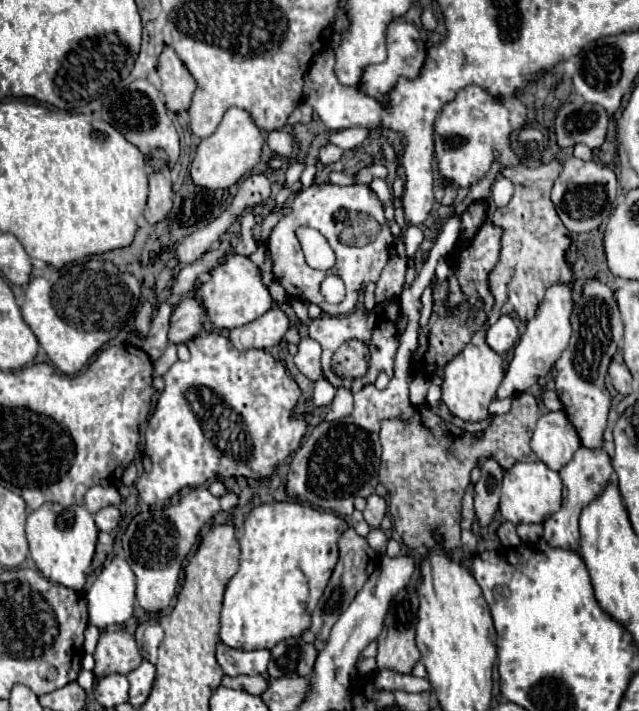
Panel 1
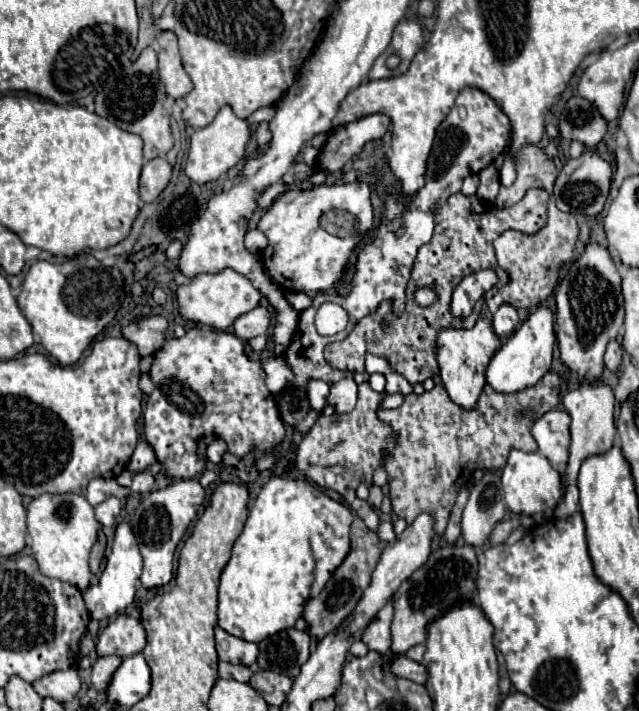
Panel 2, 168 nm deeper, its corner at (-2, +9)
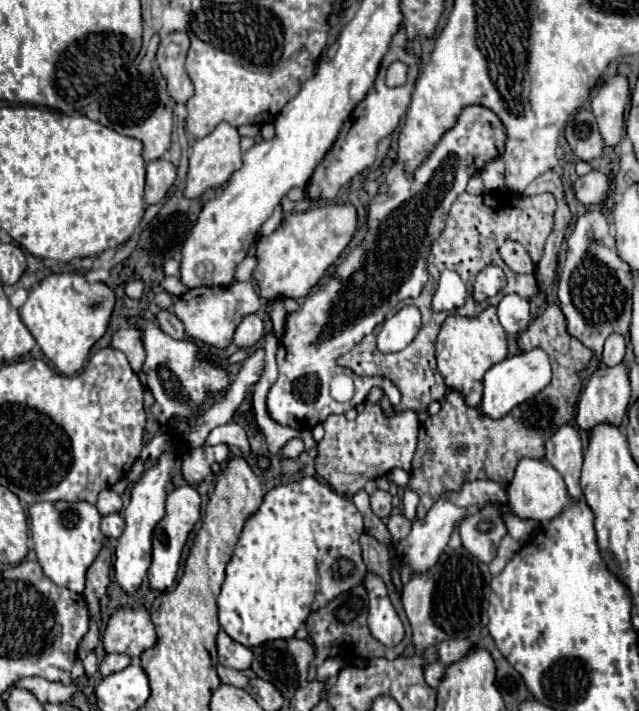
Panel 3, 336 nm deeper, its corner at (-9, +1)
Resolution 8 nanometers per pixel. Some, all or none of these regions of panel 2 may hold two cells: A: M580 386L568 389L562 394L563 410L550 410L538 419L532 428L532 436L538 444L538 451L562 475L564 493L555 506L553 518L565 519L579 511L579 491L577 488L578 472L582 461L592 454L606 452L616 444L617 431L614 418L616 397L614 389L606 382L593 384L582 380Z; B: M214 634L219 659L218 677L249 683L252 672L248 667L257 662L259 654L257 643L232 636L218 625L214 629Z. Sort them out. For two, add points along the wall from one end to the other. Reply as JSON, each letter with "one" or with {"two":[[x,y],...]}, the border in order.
{"A":{"two":[[564,408],[570,419],[570,445],[568,461],[562,475]]},"B":{"two":[[219,661],[229,661],[248,666]]}}

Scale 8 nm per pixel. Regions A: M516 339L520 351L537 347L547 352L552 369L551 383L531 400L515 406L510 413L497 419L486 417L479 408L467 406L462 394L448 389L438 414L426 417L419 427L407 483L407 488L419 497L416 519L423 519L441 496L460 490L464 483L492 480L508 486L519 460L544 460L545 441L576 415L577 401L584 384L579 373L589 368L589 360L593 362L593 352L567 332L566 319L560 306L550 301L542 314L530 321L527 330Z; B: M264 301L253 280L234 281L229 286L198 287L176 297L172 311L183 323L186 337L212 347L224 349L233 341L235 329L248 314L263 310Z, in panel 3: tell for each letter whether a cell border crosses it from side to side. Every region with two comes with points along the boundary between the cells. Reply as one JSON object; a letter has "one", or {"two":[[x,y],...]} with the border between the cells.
{"A":"one","B":"one"}

